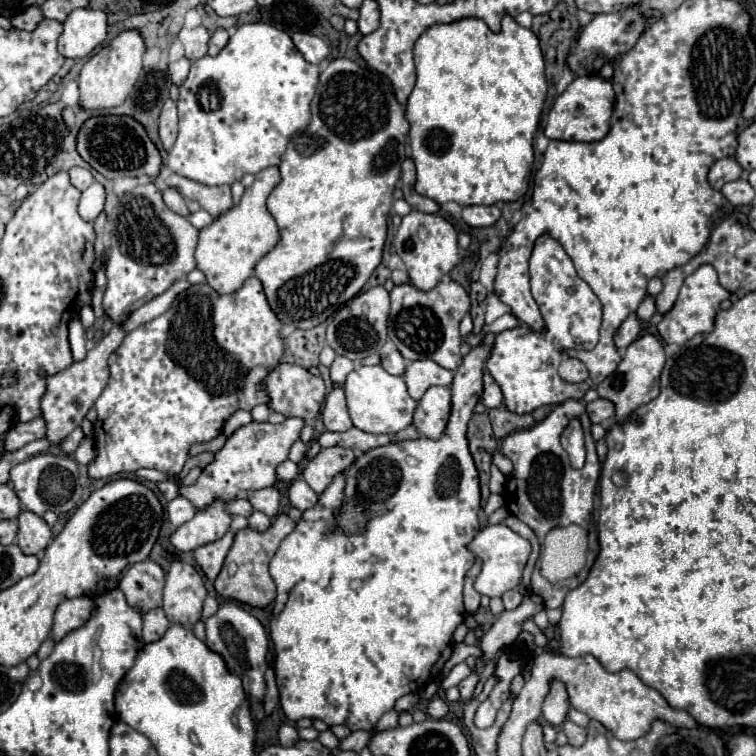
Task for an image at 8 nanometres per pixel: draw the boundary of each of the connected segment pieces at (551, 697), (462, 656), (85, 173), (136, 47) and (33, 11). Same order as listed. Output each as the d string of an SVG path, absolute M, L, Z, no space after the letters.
M554 679L550 683L550 691L548 695L544 697L544 705L542 705L542 717L558 727L564 723L566 715L568 715L568 709L570 709L570 703L568 703L568 693L566 693L566 687L562 681Z
M458 643L455 645L453 654L450 659L444 664L442 676L445 677L455 665L464 662L469 656L478 658L482 655L481 649L476 645L467 645L466 643Z
M72 167L72 169L70 169L70 181L72 181L72 185L74 185L76 189L84 191L86 187L90 187L90 185L94 183L94 177L92 177L92 173L90 173L88 169Z
M124 31L108 47L104 47L94 57L90 57L90 61L84 63L80 77L78 77L82 109L92 111L92 109L110 109L110 107L122 105L142 71L144 51L146 51L146 45L144 45L144 39L140 37L140 33Z
M28 7L22 15L16 15L16 17L12 19L12 25L14 25L16 29L22 29L22 31L32 31L32 29L36 29L36 25L38 25L42 19L44 19L44 15L42 15L42 11L40 11L38 7Z

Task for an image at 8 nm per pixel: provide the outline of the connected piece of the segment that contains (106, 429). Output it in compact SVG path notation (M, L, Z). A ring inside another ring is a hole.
M250 277L242 289L238 289L236 293L232 295L220 295L216 293L210 285L192 285L188 291L180 293L180 297L176 297L176 301L172 303L172 307L148 321L142 325L142 329L134 329L132 333L128 333L122 341L122 345L110 355L108 359L108 365L110 365L110 381L106 385L106 389L102 391L102 395L96 399L96 413L98 413L98 421L94 423L94 441L96 441L96 459L88 465L88 475L92 479L106 479L106 477L114 477L118 473L134 473L142 467L148 467L148 469L158 469L158 471L164 471L168 475L178 475L188 459L188 451L194 443L208 443L212 441L214 437L220 435L224 423L228 421L228 417L232 413L236 413L238 409L244 409L244 411L252 411L252 407L264 403L268 405L270 397L264 389L264 381L268 377L268 373L272 373L272 369L280 363L282 355L284 355L284 341L280 339L280 329L282 329L282 323L280 319L276 317L276 313L270 309L268 301L266 301L266 295L264 295L264 287L260 283L258 277Z

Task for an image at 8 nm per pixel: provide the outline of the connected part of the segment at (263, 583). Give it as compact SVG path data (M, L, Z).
M278 515L274 519L274 523L270 525L270 529L264 533L258 533L250 527L238 531L234 545L224 561L224 567L214 581L216 593L226 599L236 599L236 601L252 605L252 607L260 607L260 609L268 607L276 599L276 585L268 573L268 563L274 557L280 541L286 535L290 535L294 531L294 527L296 527L296 523L288 515Z

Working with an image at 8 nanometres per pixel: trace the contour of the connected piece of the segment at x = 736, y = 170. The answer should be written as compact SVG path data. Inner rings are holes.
M724 157L716 161L708 173L708 181L714 189L722 189L724 183L736 181L742 175L742 165L734 157Z

